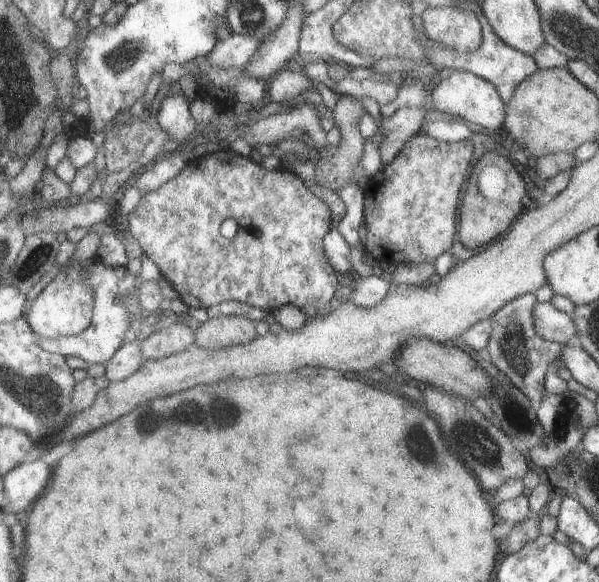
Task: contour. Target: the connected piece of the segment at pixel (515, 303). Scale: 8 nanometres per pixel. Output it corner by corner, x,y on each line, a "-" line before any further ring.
528,292
521,294
505,302
496,312
493,312
490,318
491,331
490,338
486,343
490,362
498,369
516,388
527,396
534,406
539,403
544,394
544,374
546,367
555,361
558,361
562,345
552,341
542,340
534,334
532,328
532,306
536,300
534,293

